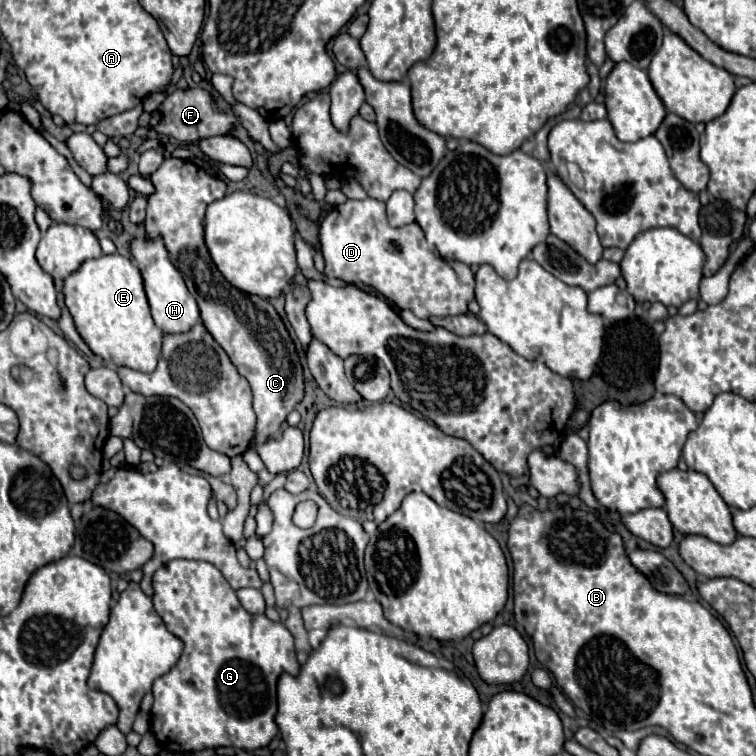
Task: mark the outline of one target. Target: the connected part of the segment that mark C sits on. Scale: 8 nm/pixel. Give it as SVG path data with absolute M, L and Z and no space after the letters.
M166 158L150 180L156 194L148 198L146 232L148 236L164 238L172 264L180 270L190 294L198 302L204 326L252 386L254 412L258 416L256 438L250 446L254 450L256 444L262 444L266 438L272 438L282 430L286 416L304 398L304 370L296 346L274 306L266 298L246 296L232 288L206 250L204 212L210 202L220 200L226 194L226 184L220 178L206 174L200 166L180 158Z

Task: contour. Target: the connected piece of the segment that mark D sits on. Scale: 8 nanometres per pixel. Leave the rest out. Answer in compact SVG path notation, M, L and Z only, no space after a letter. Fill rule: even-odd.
M366 198L366 200L346 200L344 204L338 204L334 210L326 214L326 218L320 224L320 250L324 254L326 266L324 276L326 278L340 278L350 284L366 284L384 294L390 302L394 302L400 310L408 308L420 318L430 316L458 316L468 312L468 302L474 298L474 274L466 264L460 262L448 262L444 260L428 242L424 240L424 232L416 222L392 228L386 220L384 202Z

